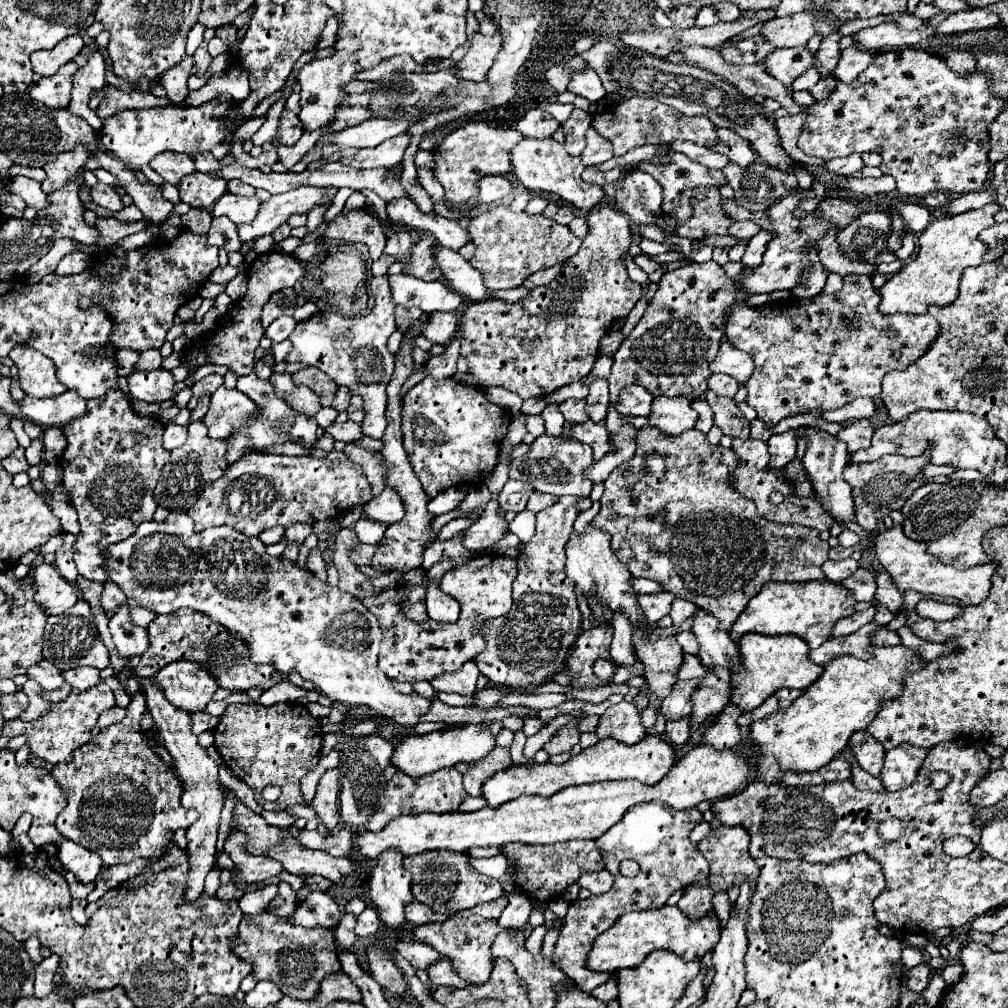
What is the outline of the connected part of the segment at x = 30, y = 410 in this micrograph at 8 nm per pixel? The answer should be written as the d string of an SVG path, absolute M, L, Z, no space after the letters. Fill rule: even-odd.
M65 391L63 395L49 399L25 397L19 405L25 419L45 427L53 427L53 425L63 427L65 423L77 419L87 411L87 403L85 399L79 399L77 391Z

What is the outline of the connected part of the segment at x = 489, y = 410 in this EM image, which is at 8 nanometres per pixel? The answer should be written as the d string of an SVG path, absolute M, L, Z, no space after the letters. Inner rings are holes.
M425 377L421 383L411 387L403 397L403 445L413 465L415 475L419 477L425 493L433 499L441 491L465 485L465 483L481 483L497 463L499 443L507 433L509 413L503 411L499 405L491 403L483 391L465 387L455 379L431 379Z

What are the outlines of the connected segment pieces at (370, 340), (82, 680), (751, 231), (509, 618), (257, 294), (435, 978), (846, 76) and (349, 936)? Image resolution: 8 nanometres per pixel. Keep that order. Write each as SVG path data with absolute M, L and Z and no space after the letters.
M387 275L371 277L371 291L375 295L375 307L365 317L343 317L335 311L321 311L307 321L297 323L289 335L293 351L287 361L303 361L331 375L337 385L347 385L353 395L361 395L365 401L363 433L371 439L381 439L387 427L385 387L393 373L393 355L387 349L387 339L395 331L395 305L391 303Z
M75 667L69 671L63 671L65 681L75 689L89 689L95 687L95 683L101 683L101 671L95 671L95 667Z
M741 221L741 223L733 223L729 229L729 235L737 237L737 239L751 239L755 233L759 231L759 225L753 221Z
M559 497L551 507L535 513L537 533L521 547L517 557L517 577L513 583L513 609L483 625L487 647L477 655L479 671L497 685L519 693L529 693L565 669L571 645L581 633L581 611L573 593L573 583L565 573L565 545L579 515L579 499Z
M269 251L265 255L259 255L259 259L255 259L255 263L251 265L249 273L247 273L247 293L243 299L239 299L231 311L227 313L229 323L219 323L217 329L213 331L213 339L197 339L191 341L187 351L185 351L185 359L193 359L199 351L209 353L211 363L215 365L225 365L229 367L229 371L233 371L235 375L247 375L253 373L253 353L259 347L259 341L265 335L265 329L261 325L261 309L267 303L267 299L281 291L283 287L293 287L301 277L305 275L305 269L301 265L299 259L295 259L293 255L285 255L279 251Z
M443 957L439 963L431 965L431 967L427 969L427 973L429 973L429 977L431 977L431 983L429 983L429 987L427 987L431 993L433 993L437 987L441 987L441 985L445 985L445 987L457 987L457 989L467 987L467 981L465 981L465 979L459 979L459 973L453 969L451 959L447 959L447 957Z
M851 45L847 49L843 49L841 59L837 63L837 69L833 71L835 79L841 79L845 83L853 81L855 77L859 77L859 73L869 67L869 63L875 59L873 51L861 51L859 47Z
M345 913L339 921L339 925L335 927L335 947L339 951L349 951L353 947L353 943L355 943L353 929L355 929L355 917Z

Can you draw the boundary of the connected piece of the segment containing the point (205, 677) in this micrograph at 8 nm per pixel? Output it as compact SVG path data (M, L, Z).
M191 661L169 663L157 673L157 679L167 699L189 713L203 711L219 689L215 675L211 675L203 665Z

